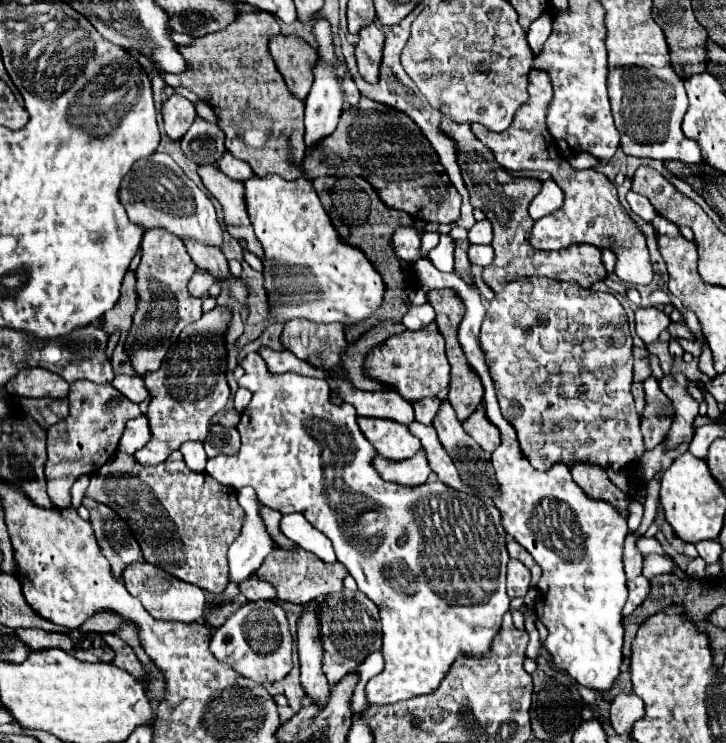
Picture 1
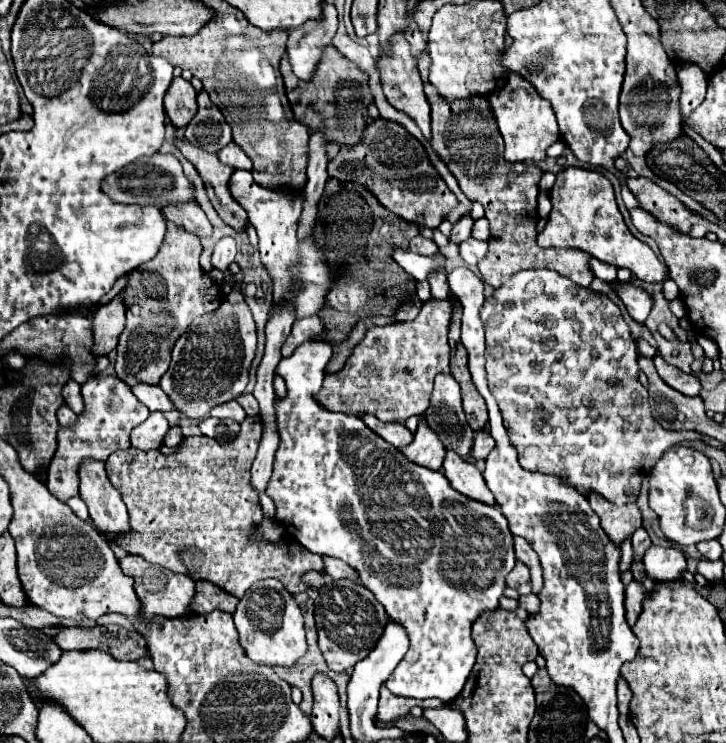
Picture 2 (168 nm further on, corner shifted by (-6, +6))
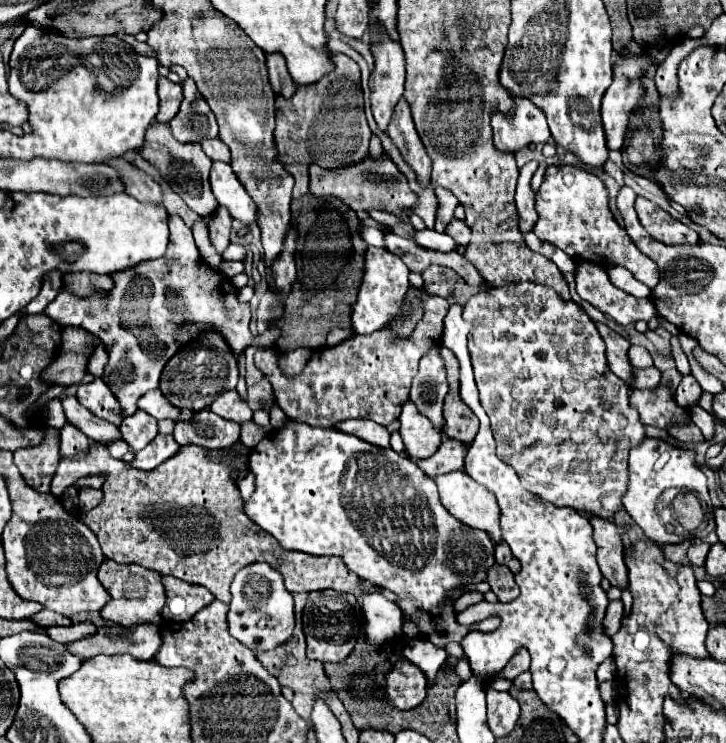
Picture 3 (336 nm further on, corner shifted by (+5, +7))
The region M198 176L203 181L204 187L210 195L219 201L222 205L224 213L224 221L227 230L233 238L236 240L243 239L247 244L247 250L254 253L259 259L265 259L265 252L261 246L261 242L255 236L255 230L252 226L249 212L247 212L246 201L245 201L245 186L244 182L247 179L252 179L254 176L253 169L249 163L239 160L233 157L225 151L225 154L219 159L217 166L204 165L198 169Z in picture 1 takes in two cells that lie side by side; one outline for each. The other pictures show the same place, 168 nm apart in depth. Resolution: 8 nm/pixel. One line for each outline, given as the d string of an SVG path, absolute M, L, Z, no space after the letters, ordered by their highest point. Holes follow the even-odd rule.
M225 151L225 154L219 159L217 167L224 175L227 175L229 179L237 182L245 182L254 176L253 169L249 163L231 156L227 151Z
M204 165L198 169L198 176L210 195L219 201L224 213L227 230L236 240L243 239L247 250L259 259L265 259L261 242L255 236L245 201L244 182L237 182L224 175L217 166Z

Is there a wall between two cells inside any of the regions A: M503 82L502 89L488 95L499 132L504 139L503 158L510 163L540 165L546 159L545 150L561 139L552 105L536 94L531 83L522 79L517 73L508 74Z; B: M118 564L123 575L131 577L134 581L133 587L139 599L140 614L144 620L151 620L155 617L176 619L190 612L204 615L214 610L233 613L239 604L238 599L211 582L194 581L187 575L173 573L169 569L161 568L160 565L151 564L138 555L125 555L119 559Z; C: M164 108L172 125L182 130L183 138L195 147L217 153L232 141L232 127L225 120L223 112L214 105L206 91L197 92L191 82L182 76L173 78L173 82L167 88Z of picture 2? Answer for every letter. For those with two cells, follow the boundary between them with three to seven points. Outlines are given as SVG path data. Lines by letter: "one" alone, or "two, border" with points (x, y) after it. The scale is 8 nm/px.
A: one
B: two, border (196, 581), (195, 591), (189, 603), (191, 611)
C: two, border (198, 92), (196, 96), (196, 111), (181, 129)

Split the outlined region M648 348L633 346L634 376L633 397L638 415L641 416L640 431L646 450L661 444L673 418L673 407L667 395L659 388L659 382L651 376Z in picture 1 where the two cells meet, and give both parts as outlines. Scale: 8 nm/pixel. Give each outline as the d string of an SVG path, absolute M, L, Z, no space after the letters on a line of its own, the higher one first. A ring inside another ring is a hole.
M633 346L634 356L634 376L633 376L633 397L635 397L635 406L638 415L642 417L646 406L644 382L651 376L652 371L649 368L648 348L639 348Z
M649 376L644 382L646 406L642 415L640 431L644 439L646 450L661 444L669 430L673 418L673 407L667 395L659 388L659 382Z

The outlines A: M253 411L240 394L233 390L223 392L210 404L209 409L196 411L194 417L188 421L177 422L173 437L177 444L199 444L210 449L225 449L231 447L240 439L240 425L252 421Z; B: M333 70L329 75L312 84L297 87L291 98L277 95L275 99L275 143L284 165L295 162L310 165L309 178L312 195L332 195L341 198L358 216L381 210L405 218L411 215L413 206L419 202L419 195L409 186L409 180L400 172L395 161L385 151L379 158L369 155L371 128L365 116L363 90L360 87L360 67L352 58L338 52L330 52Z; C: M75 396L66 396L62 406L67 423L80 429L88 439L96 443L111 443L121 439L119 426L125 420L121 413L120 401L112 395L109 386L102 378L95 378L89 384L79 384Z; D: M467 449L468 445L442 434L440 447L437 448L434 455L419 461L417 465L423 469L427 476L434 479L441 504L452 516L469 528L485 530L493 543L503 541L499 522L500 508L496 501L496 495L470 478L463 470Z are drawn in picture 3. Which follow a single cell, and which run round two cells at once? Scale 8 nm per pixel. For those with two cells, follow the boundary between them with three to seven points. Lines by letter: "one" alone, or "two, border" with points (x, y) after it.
A: two, border (208, 409), (224, 417), (240, 424)
B: two, border (369, 155), (350, 165), (340, 167), (324, 168), (317, 163), (310, 165)
C: two, border (75, 396), (79, 403), (96, 416), (106, 419), (118, 427)
D: two, border (462, 469), (454, 469), (432, 478)

